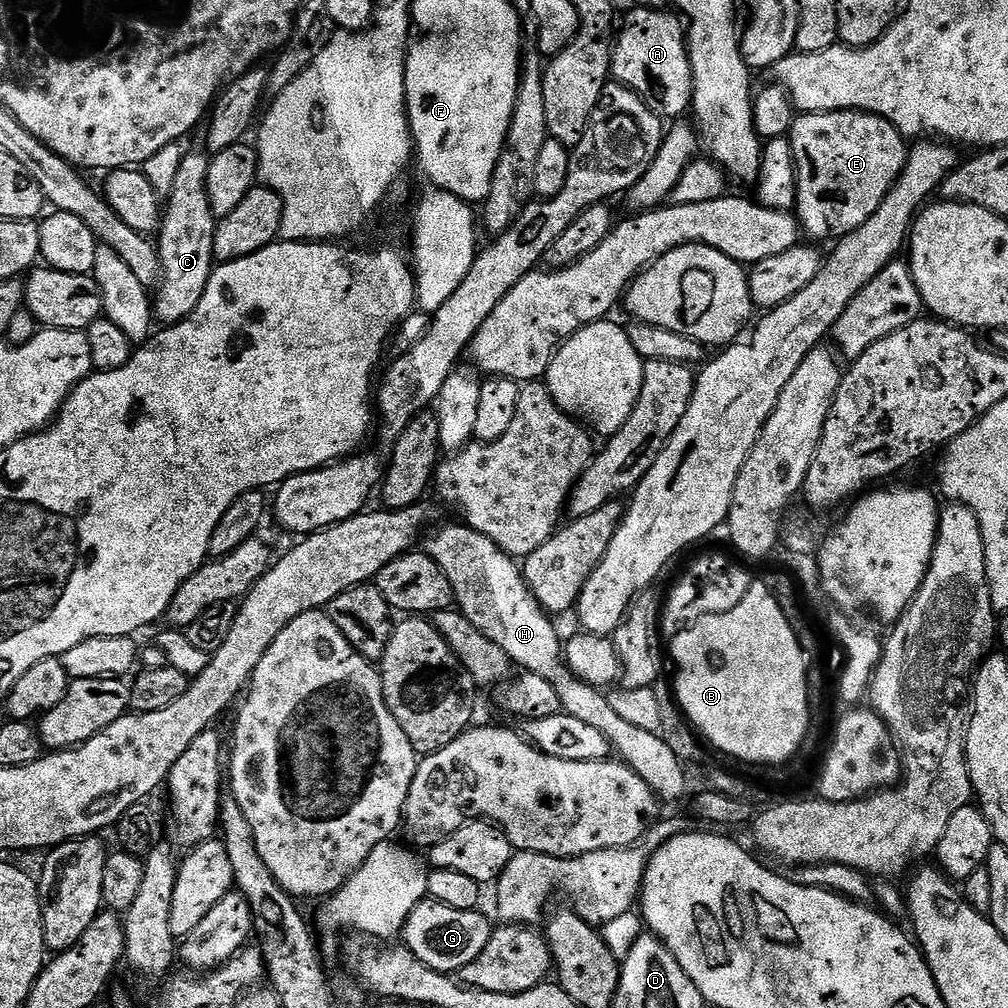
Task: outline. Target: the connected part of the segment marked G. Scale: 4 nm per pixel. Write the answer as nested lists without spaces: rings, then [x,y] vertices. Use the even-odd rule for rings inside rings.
[[[425,898],[418,906],[414,906],[410,918],[404,923],[403,943],[435,972],[458,974],[470,962],[474,962],[482,950],[486,950],[486,942],[490,942],[492,937],[494,924],[482,913],[480,910],[454,910],[454,906]]]

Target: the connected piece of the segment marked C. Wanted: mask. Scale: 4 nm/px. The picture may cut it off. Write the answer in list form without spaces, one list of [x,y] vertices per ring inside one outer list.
[[[185,151],[172,191],[167,193],[162,208],[158,229],[160,282],[154,292],[154,316],[164,326],[174,325],[194,311],[198,302],[202,302],[202,294],[206,294],[206,282],[210,282],[212,277],[216,260],[214,234],[218,221],[210,210],[208,197],[209,159],[207,151]]]

